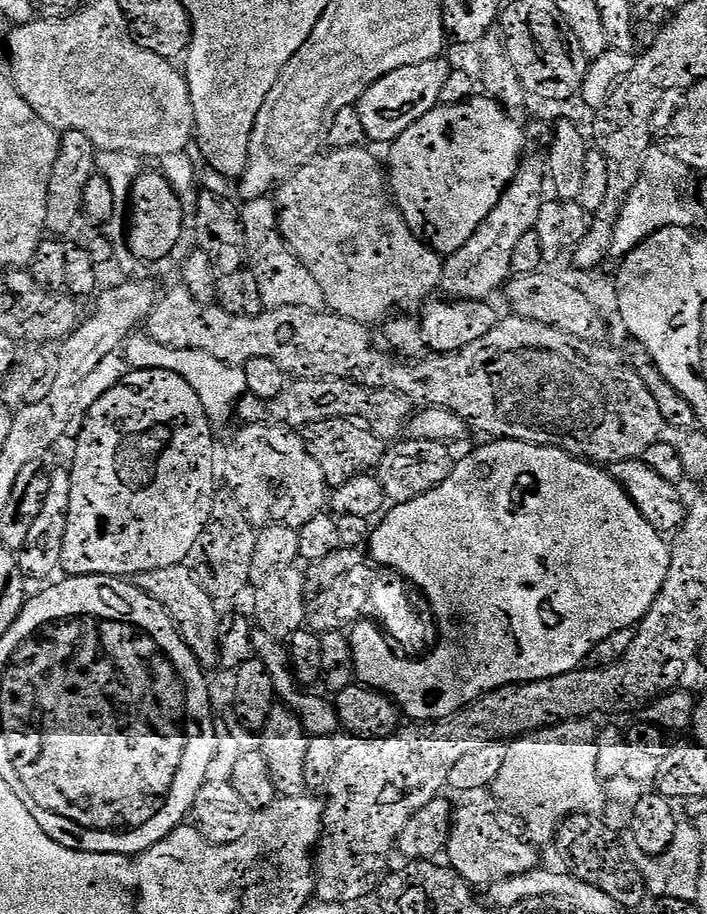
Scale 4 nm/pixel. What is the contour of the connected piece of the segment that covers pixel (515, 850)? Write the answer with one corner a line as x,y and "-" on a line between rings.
483,791
482,794
475,793
468,796
464,803
456,812
454,822
450,830
448,838
448,858
453,868
468,882
472,883
473,887
484,887
493,885
495,882
508,879
519,873
520,864
524,860
524,840
518,836
518,828
520,830
520,821
514,814
507,813
501,808
490,809
492,806
491,792

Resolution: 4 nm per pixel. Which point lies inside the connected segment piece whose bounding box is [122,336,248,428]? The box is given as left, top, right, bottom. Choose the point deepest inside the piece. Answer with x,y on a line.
219,386

